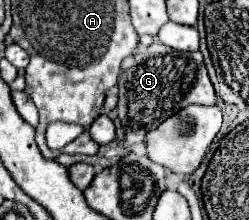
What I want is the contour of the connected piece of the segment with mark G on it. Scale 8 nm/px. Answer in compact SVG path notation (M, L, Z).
M160 42L150 44L144 52L134 56L134 66L120 74L118 88L120 88L118 116L126 132L126 140L104 144L94 156L61 154L56 158L58 163L68 168L77 162L88 162L96 168L96 172L100 172L102 168L118 162L124 154L128 154L134 142L142 142L146 132L150 132L154 126L158 126L178 110L186 108L188 104L206 104L206 106L216 104L216 94L208 78L202 54L178 52Z

